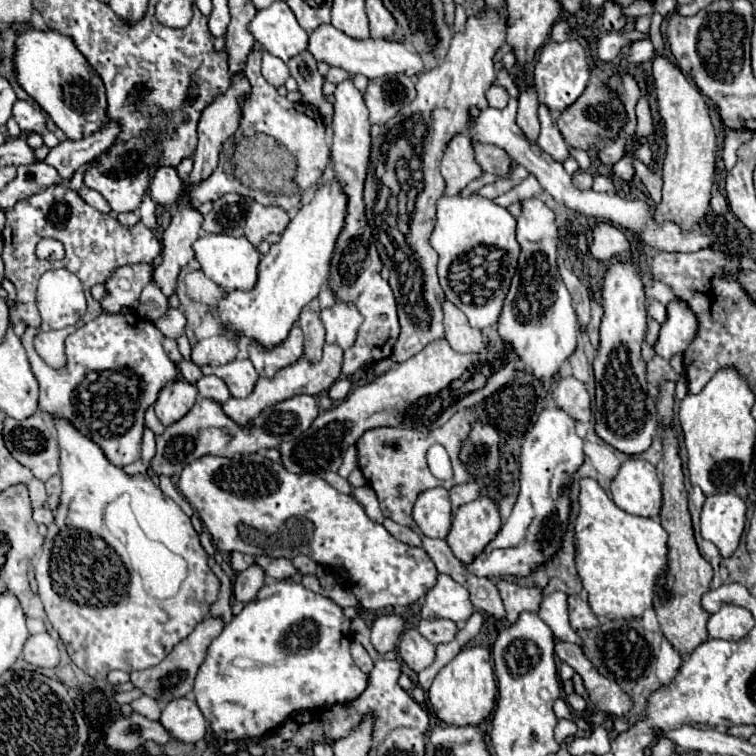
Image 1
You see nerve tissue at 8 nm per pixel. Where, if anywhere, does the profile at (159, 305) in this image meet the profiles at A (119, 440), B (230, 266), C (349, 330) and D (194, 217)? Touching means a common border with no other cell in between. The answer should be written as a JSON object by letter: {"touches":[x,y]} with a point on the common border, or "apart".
{"A":{"touches":[145,318]},"B":"apart","C":"apart","D":{"touches":[159,289]}}

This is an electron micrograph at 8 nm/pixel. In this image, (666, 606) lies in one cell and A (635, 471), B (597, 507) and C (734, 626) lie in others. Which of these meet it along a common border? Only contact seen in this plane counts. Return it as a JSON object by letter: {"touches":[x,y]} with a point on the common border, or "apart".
{"A":{"touches":[661,495]},"B":{"touches":[667,560]},"C":{"touches":[706,627]}}

